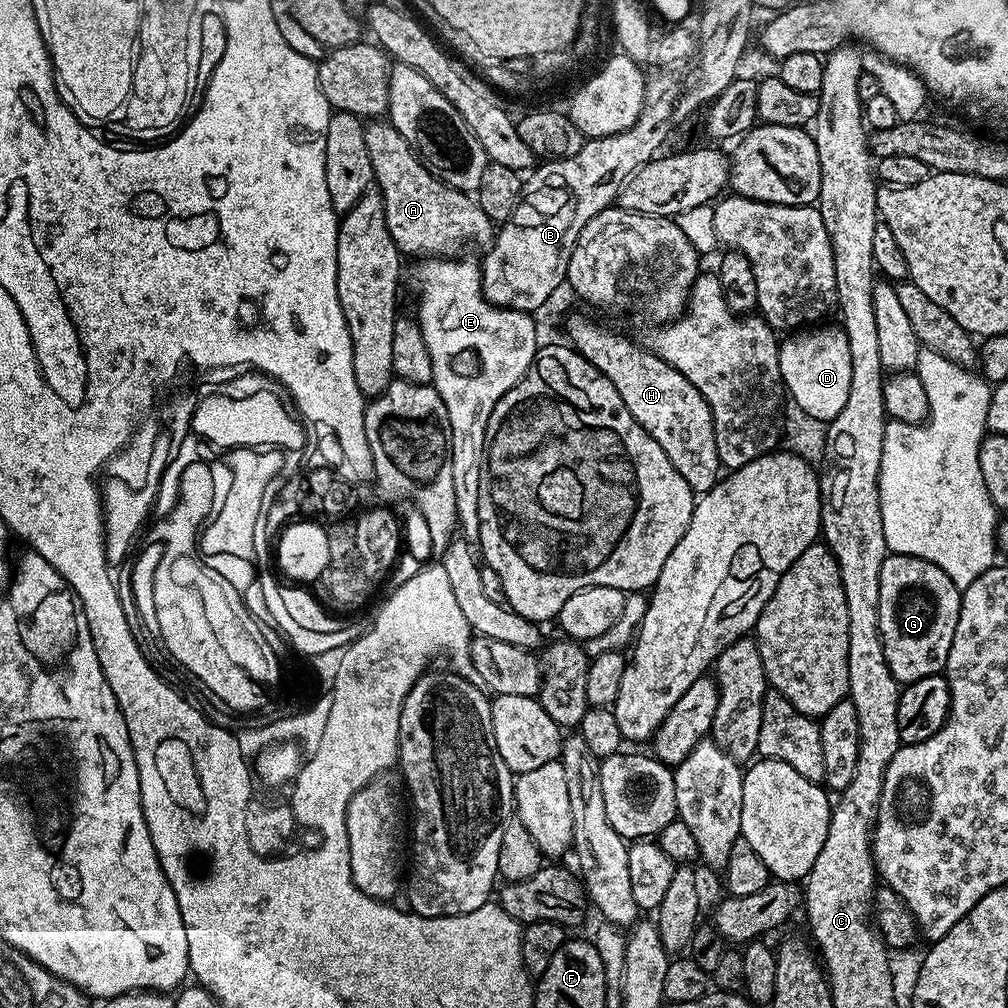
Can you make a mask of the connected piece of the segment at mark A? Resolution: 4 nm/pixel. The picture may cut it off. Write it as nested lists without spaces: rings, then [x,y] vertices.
[[[387,119],[365,123],[364,134],[372,178],[382,194],[386,226],[401,254],[415,258],[456,258],[471,244],[484,250],[493,243],[494,225],[479,202],[438,179]]]

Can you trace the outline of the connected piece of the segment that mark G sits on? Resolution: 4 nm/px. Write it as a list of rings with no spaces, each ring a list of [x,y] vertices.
[[[889,554],[882,562],[878,594],[878,630],[890,674],[894,674],[894,678],[901,685],[912,684],[918,678],[941,675],[948,666],[962,595],[961,589],[956,588],[954,582],[950,582],[950,574],[946,574],[946,570],[942,570],[934,562],[926,562],[922,558]]]

